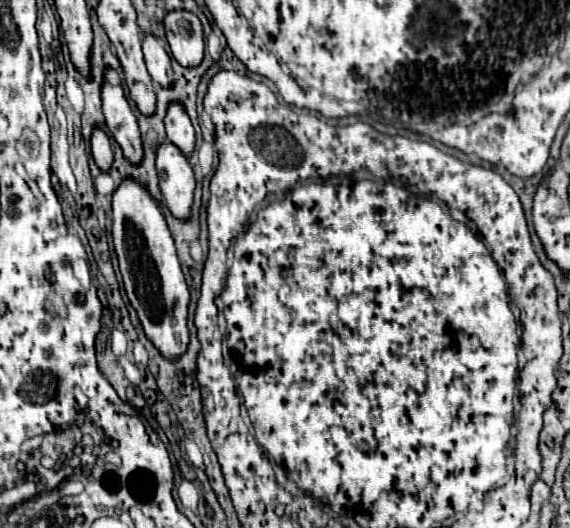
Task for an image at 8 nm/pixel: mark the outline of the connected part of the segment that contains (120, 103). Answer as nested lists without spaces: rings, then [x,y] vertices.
[[[106,81],[102,83],[102,111],[106,117],[106,127],[108,127],[110,135],[116,139],[116,143],[120,145],[124,157],[132,165],[140,165],[140,161],[144,157],[142,137],[138,131],[136,117],[130,109],[120,85],[112,87]]]

